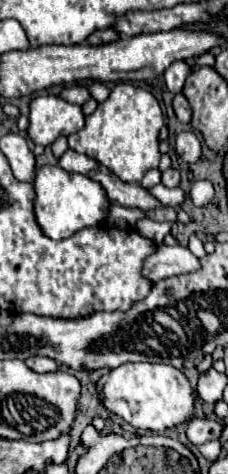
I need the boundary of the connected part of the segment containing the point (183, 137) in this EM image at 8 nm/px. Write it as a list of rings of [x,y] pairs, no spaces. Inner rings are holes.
[[[179,132],[175,138],[175,152],[185,162],[197,162],[201,158],[201,142],[193,132]]]

